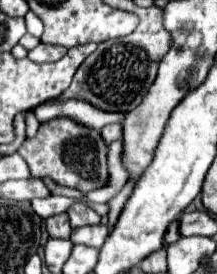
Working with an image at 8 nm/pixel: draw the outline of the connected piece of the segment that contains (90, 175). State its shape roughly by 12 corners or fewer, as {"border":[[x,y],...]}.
{"border":[[53,118],[17,150],[35,178],[89,192],[107,182],[97,130]]}

